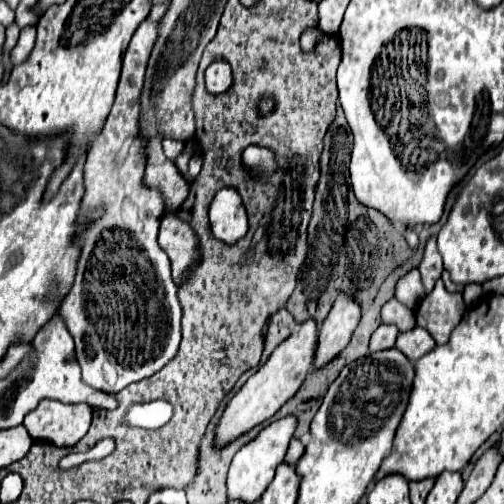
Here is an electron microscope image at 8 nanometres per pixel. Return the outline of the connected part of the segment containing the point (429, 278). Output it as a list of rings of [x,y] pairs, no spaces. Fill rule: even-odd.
[[[430,237],[426,241],[426,247],[424,247],[424,255],[422,255],[422,261],[420,261],[420,275],[422,275],[422,283],[424,283],[424,289],[428,291],[430,287],[434,287],[434,281],[440,279],[440,273],[442,273],[442,257],[436,249],[436,237]]]

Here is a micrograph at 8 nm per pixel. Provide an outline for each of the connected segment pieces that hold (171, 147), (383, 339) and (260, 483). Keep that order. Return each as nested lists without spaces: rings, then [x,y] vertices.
[[[164,139],[162,141],[162,145],[164,145],[164,153],[168,155],[168,159],[176,159],[176,155],[184,149],[184,141],[172,141],[172,139]]]
[[[382,323],[382,325],[372,333],[372,337],[370,337],[370,353],[376,353],[376,351],[382,351],[382,349],[394,347],[396,335],[398,335],[396,325],[386,325],[386,323]]]
[[[286,415],[278,421],[272,421],[268,427],[264,427],[252,441],[248,441],[232,459],[230,471],[228,471],[228,499],[242,499],[248,503],[254,503],[262,497],[270,481],[274,479],[274,471],[278,463],[284,459],[288,443],[296,431],[298,419],[296,415]]]

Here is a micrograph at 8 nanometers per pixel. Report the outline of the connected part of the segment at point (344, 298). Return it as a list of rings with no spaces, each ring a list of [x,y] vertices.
[[[338,293],[334,307],[330,309],[328,317],[320,327],[316,367],[326,365],[330,357],[336,357],[348,345],[360,317],[362,317],[362,309],[358,299],[350,293]]]

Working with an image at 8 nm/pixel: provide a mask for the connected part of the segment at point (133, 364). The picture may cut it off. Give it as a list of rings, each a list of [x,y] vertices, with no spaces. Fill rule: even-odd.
[[[144,21],[126,49],[112,111],[86,157],[86,193],[80,203],[82,211],[78,215],[78,223],[82,227],[80,257],[74,283],[62,297],[62,303],[56,311],[76,341],[76,357],[82,367],[84,383],[104,393],[118,393],[126,385],[150,377],[150,373],[156,373],[162,369],[162,365],[166,365],[166,361],[170,361],[170,357],[174,357],[182,339],[182,309],[176,297],[176,283],[186,279],[186,273],[198,259],[198,253],[194,253],[198,239],[194,237],[190,225],[178,221],[174,213],[166,213],[162,217],[164,203],[160,193],[142,185],[146,155],[138,137],[138,113],[146,61],[154,41],[156,23]],[[124,149],[126,157],[116,167],[114,159]],[[126,199],[138,207],[138,217],[144,225],[142,233],[138,235],[132,233],[122,219],[122,203]],[[96,209],[102,209],[104,213],[94,221],[90,219],[90,213]]]

